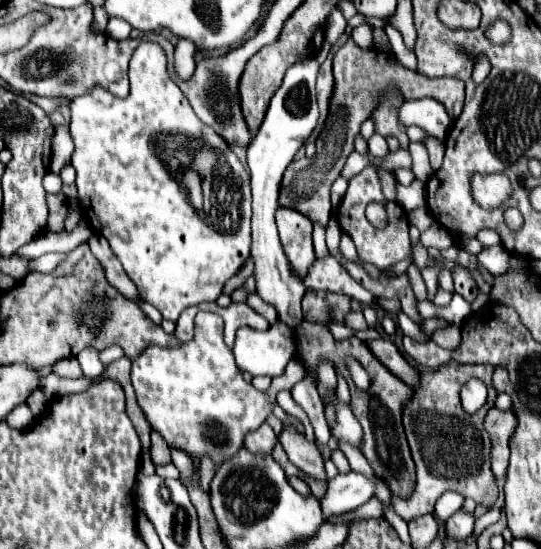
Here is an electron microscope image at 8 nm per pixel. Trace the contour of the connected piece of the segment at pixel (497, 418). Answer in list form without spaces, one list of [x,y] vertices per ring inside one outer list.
[[[492,408],[486,414],[484,420],[484,428],[490,434],[490,442],[492,442],[492,450],[490,450],[490,460],[492,460],[492,472],[496,478],[502,478],[506,474],[506,466],[508,466],[508,438],[514,432],[516,426],[516,416],[512,410],[498,410]]]

